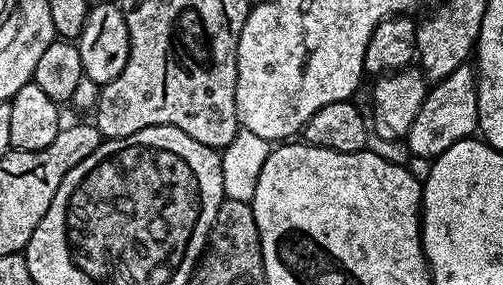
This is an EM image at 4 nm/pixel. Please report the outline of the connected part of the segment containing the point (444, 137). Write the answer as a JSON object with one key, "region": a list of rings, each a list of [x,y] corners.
{"region":[[[464,63],[427,91],[420,114],[416,114],[416,122],[412,122],[404,143],[411,157],[418,159],[419,156],[425,162],[430,162],[434,157],[444,154],[448,146],[456,146],[456,142],[471,139],[477,132],[478,77],[475,69],[469,63]]]}

